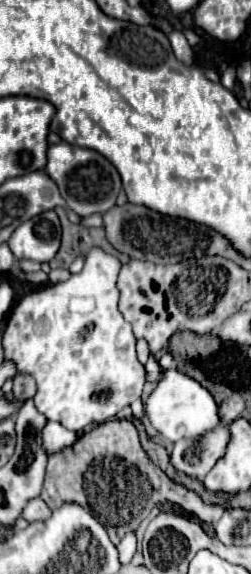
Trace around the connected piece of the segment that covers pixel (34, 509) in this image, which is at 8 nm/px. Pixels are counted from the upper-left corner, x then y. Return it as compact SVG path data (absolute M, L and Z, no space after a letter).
M36 497L36 499L32 499L32 501L28 501L28 505L24 507L24 513L22 513L22 517L26 519L26 521L38 521L38 519L46 519L50 515L50 509L48 509L48 505L40 499L40 497Z

